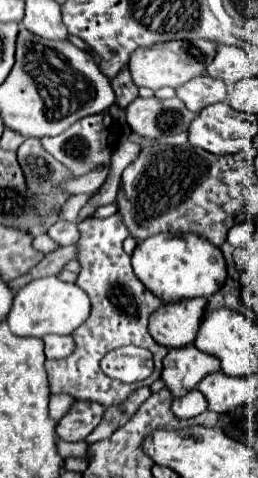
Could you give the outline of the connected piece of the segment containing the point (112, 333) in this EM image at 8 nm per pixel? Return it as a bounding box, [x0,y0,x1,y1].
[46,212,166,408]

